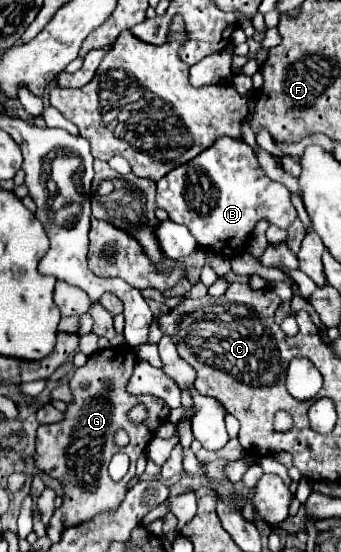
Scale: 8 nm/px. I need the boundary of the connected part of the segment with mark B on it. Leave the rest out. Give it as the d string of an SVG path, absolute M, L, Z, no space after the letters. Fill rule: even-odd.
M218 138L194 160L162 176L156 204L168 212L170 220L188 226L202 248L212 248L212 252L228 258L240 254L248 244L258 220L268 218L286 230L296 218L288 188L262 172L252 148L242 138Z

